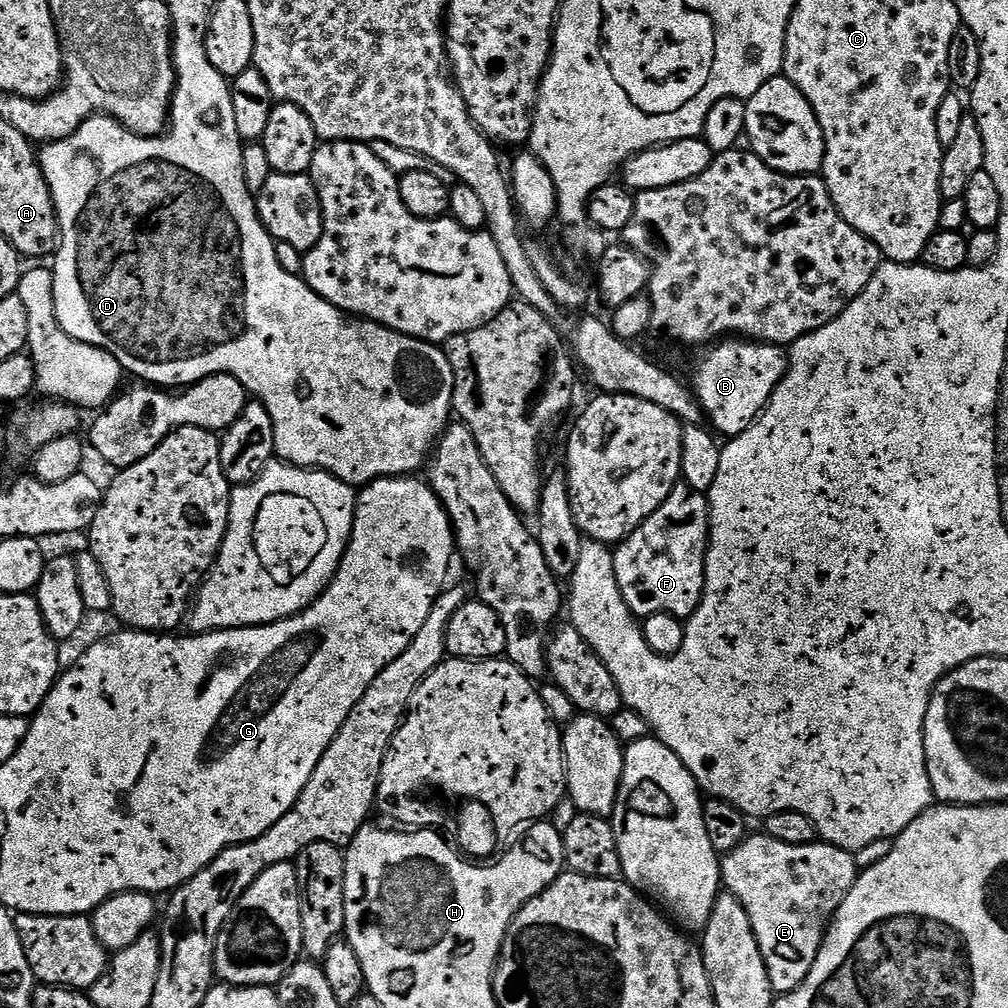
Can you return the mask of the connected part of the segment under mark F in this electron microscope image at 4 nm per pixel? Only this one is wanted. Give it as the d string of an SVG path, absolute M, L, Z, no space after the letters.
M677 483L672 492L643 522L615 549L616 557L611 557L610 572L616 582L616 590L622 594L624 604L633 617L643 618L650 614L665 612L671 616L687 618L696 613L696 607L704 597L704 567L708 553L707 495L694 490L689 484Z

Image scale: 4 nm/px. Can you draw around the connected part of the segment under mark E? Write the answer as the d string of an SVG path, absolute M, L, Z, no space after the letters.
M763 834L749 835L743 844L723 857L723 887L736 895L750 918L750 926L754 930L760 953L766 962L773 993L793 992L810 974L820 943L824 941L824 934L828 931L838 906L842 906L846 894L854 886L858 875L856 860L857 857L853 853L833 844L817 842L790 846L786 842L778 842Z

